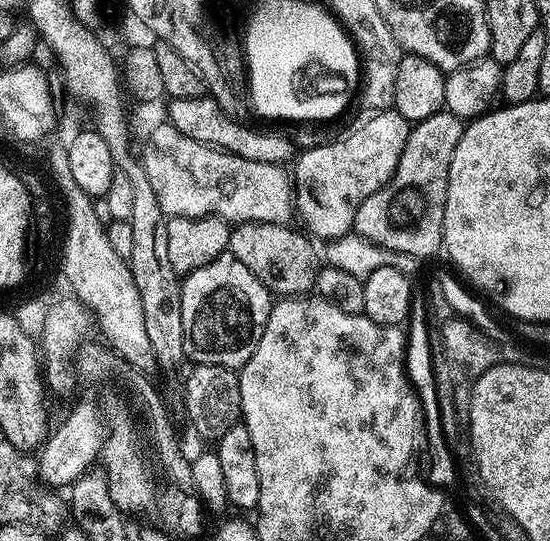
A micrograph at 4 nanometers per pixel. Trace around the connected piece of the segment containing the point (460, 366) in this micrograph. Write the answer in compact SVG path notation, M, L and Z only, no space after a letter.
M449 316L449 319L441 318L438 322L433 320L428 323L428 327L443 436L455 459L469 460L473 457L473 447L469 445L471 396L479 376L497 365L499 346L463 317Z

